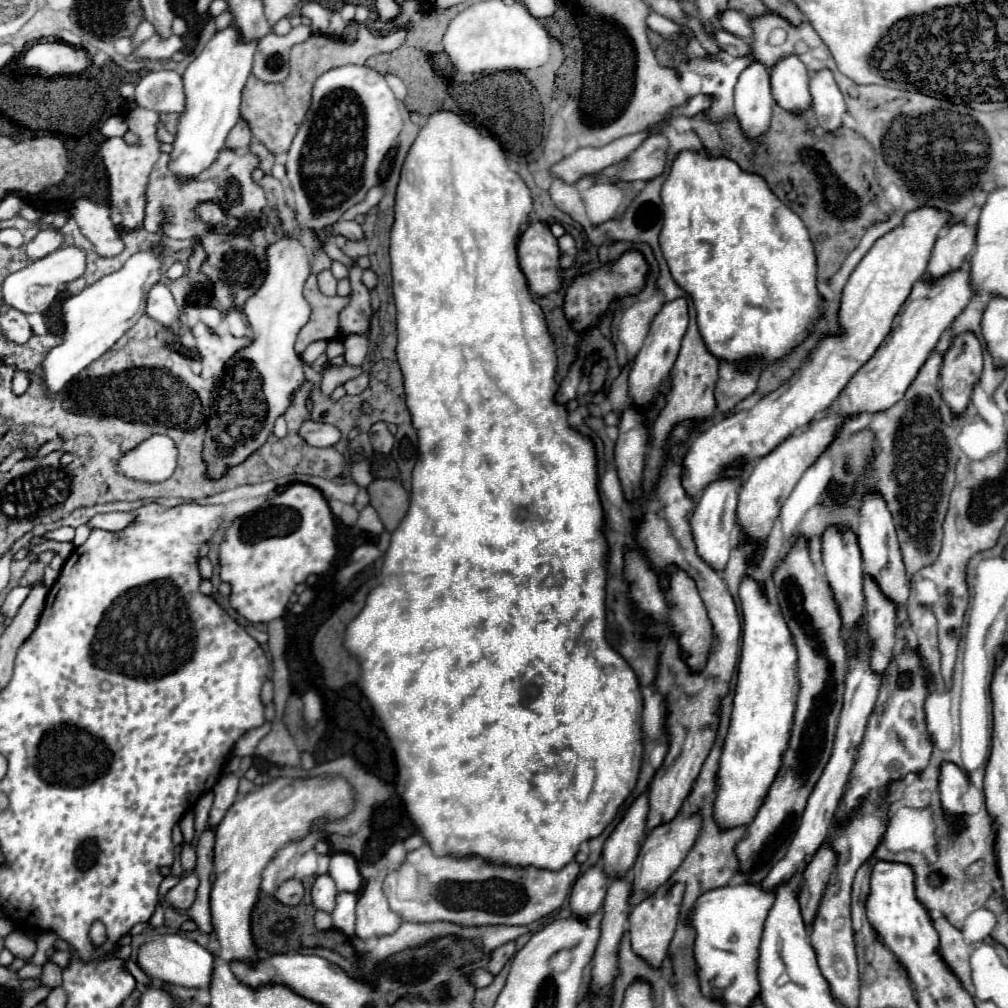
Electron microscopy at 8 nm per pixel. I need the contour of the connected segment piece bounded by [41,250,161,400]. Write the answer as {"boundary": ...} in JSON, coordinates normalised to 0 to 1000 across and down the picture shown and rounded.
{"boundary":[[[142,248],[132,252],[118,270],[100,276],[92,284],[84,286],[80,292],[70,294],[63,300],[64,327],[61,341],[53,343],[41,359],[41,377],[45,379],[49,397],[57,395],[63,385],[78,373],[78,369],[82,369],[90,359],[102,353],[144,310],[146,290],[154,280],[160,278],[160,258],[156,256],[156,250],[158,248]]]}

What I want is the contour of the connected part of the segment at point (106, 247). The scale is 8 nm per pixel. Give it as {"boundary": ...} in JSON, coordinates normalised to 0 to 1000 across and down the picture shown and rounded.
{"boundary":[[[78,196],[72,202],[70,214],[76,218],[80,230],[92,240],[96,252],[116,254],[122,248],[120,228],[110,220],[108,206],[88,196]]]}

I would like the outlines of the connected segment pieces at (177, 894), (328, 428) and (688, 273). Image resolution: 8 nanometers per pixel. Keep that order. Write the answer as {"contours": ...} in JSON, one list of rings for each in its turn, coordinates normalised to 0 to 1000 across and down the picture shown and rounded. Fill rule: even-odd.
{"contours":[[[[193,867],[184,869],[182,873],[178,873],[178,877],[174,881],[168,883],[166,887],[166,895],[178,903],[188,903],[189,897],[195,891],[195,881],[197,881],[197,873]]],[[[303,417],[297,425],[297,433],[307,440],[307,442],[330,442],[336,435],[338,429],[328,423],[328,421],[320,421],[320,419],[313,419],[313,417]]],[[[701,149],[674,151],[666,163],[662,179],[656,185],[655,192],[658,215],[658,228],[654,234],[656,248],[658,248],[658,254],[664,262],[666,274],[688,296],[688,302],[691,306],[691,321],[693,321],[695,333],[697,333],[701,345],[705,347],[705,351],[709,351],[713,357],[723,357],[723,359],[737,359],[743,353],[755,353],[759,357],[777,355],[785,345],[789,345],[799,335],[799,327],[803,327],[805,321],[809,319],[809,315],[813,313],[813,302],[814,302],[814,294],[813,294],[811,282],[809,282],[811,280],[811,276],[809,276],[809,270],[811,270],[809,250],[807,250],[807,242],[803,238],[803,230],[801,230],[797,218],[785,206],[777,204],[777,200],[765,190],[765,187],[761,185],[757,175],[739,171],[739,169],[735,169],[735,165],[729,159],[725,159],[721,155],[705,155]]]]}

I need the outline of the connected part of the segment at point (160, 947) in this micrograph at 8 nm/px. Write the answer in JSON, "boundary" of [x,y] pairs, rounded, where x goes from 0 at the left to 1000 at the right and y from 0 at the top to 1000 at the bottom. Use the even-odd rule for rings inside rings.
{"boundary":[[[178,927],[150,929],[138,942],[138,958],[150,970],[160,970],[170,976],[178,976],[186,980],[207,980],[209,964],[211,964],[211,946],[199,940],[195,935],[189,935]]]}

